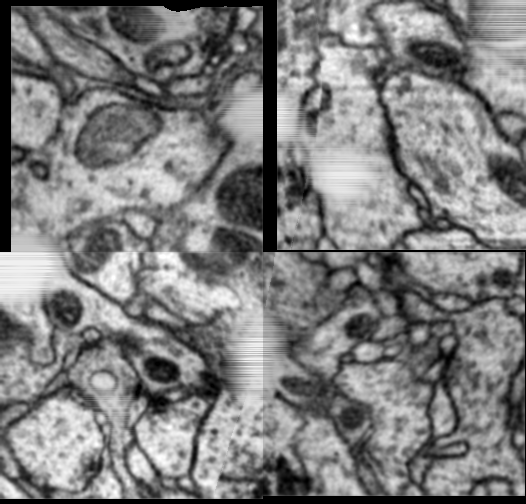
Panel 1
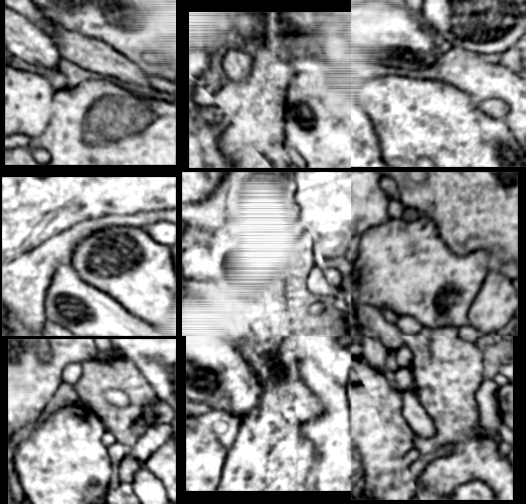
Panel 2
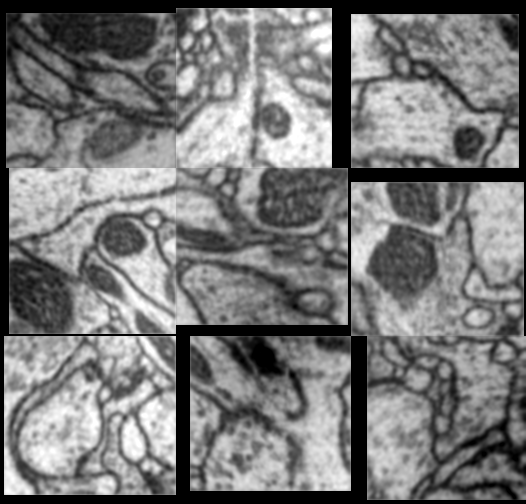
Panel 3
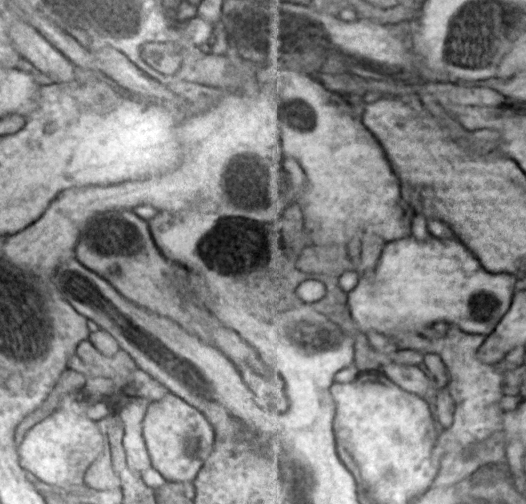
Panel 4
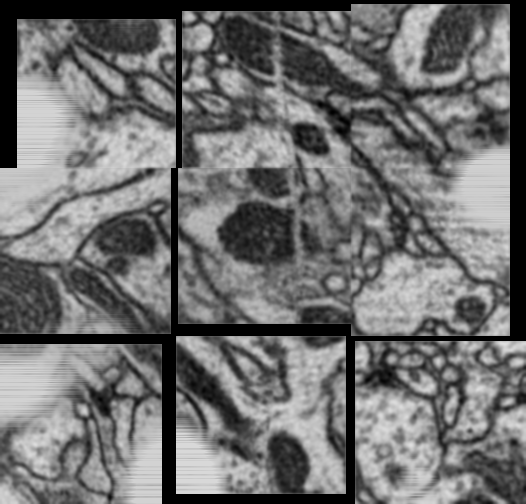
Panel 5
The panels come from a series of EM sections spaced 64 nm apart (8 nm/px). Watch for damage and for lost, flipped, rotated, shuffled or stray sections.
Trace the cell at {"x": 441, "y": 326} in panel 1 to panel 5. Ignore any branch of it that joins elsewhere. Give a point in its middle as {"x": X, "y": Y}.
{"x": 411, "y": 360}

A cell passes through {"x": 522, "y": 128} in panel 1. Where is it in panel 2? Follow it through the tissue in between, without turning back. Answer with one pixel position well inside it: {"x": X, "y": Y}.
{"x": 494, "y": 108}

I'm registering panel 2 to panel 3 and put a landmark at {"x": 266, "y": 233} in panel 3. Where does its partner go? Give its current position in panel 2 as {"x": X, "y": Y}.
{"x": 448, "y": 48}

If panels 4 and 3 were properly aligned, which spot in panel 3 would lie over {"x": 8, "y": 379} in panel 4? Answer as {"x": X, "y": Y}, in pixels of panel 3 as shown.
{"x": 31, "y": 350}

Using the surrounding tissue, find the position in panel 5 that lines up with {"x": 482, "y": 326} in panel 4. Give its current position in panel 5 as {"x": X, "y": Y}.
{"x": 466, "y": 326}

